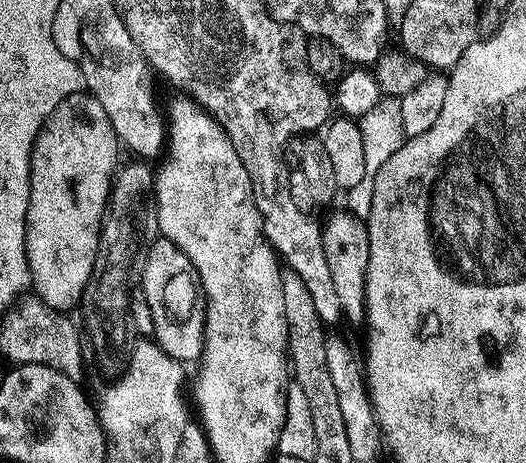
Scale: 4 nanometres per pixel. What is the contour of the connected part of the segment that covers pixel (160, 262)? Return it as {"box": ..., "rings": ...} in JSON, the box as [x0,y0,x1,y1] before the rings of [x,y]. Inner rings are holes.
{"box":[138,238,204,361],"rings":[[[153,238],[148,244],[148,256],[138,286],[144,290],[153,317],[153,336],[165,355],[181,361],[199,360],[204,352],[204,308],[192,262],[169,239]]]}

